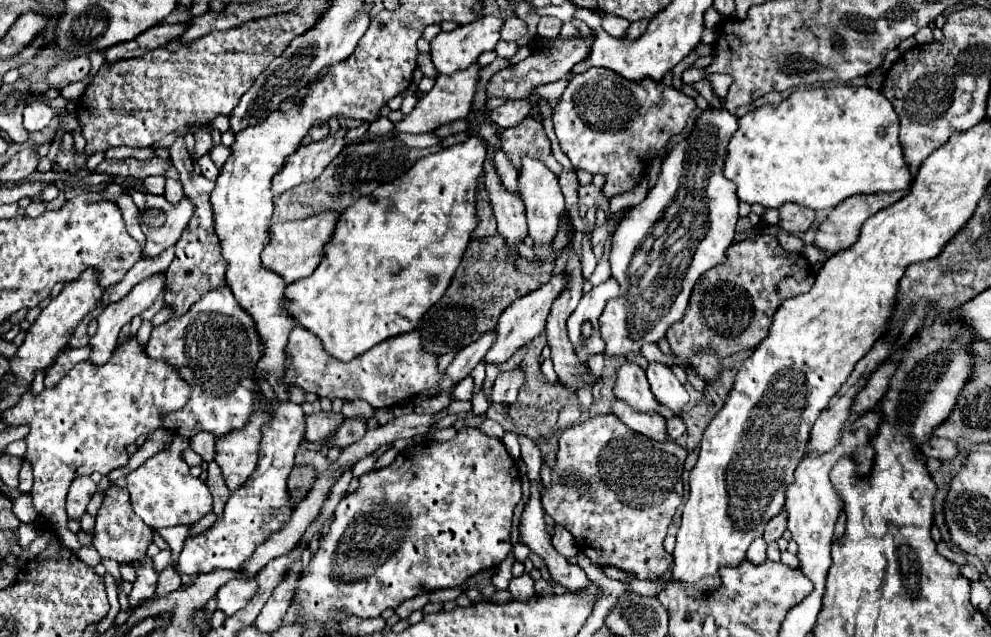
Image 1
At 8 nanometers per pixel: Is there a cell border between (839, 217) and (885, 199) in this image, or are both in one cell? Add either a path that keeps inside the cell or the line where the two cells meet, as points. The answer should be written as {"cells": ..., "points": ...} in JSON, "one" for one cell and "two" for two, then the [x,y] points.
{"cells":"one","points":[[862,213]]}

